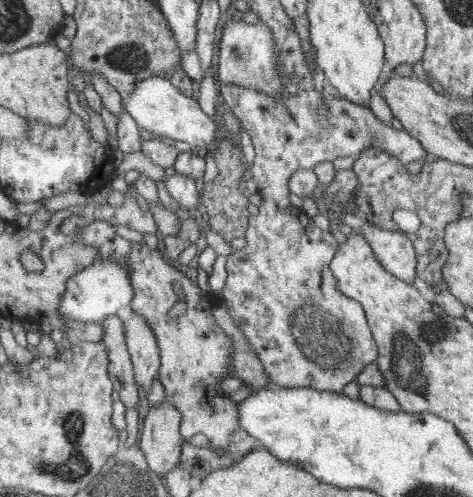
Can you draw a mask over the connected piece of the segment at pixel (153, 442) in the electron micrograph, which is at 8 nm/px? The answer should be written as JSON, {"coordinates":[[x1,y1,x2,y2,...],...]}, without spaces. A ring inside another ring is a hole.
{"coordinates":[[166,400,156,408,150,408,145,418,140,447,151,470,163,479,183,460,183,420,184,414]]}

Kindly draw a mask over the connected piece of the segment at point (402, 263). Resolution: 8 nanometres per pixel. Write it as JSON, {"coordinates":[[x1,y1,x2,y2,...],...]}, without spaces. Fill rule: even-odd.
{"coordinates":[[340,214,341,223,370,240,382,266,400,280,413,282,417,276,415,248,409,235,401,230,390,231,370,224,366,216]]}

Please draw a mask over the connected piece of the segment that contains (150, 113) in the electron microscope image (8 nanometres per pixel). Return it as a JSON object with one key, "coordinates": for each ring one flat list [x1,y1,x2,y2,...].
{"coordinates":[[153,76,150,77,148,80,142,80,142,83,138,83,138,88,134,89,134,91,128,93,128,98,125,100,125,108,131,113,131,116,139,122,139,126,143,129,144,133,146,135,158,135,158,136,164,136,169,137,170,139,174,140,175,143,180,144,183,147,191,148,191,149,201,149,202,153,205,151,203,150,203,147,210,147,212,145,212,142,215,142,214,149,211,147,211,152,215,151,216,145,219,143,220,137,218,137,218,124,216,124,216,120,212,120,204,110,200,107,200,104,196,97,190,97,188,96,184,91,182,91,181,88,178,88,177,85,173,82,173,80,170,80,166,77,161,76]]}

